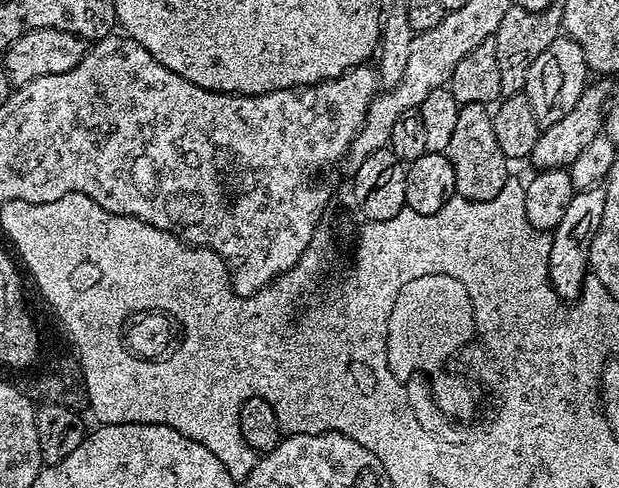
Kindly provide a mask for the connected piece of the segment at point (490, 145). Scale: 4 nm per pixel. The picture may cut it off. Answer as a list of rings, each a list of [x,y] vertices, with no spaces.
[[[468,103],[459,108],[456,115],[456,127],[446,148],[446,158],[452,163],[456,175],[454,192],[465,201],[491,201],[500,195],[508,176],[508,160],[493,130],[492,113],[480,103]]]

